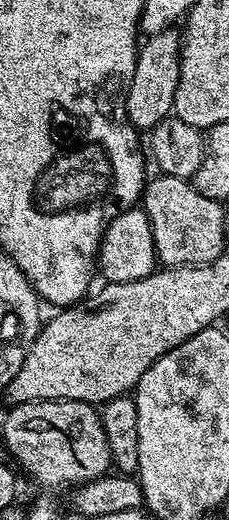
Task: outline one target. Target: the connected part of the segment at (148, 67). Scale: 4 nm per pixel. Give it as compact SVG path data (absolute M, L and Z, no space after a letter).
M174 28L162 30L159 34L151 34L139 45L136 68L132 72L130 87L126 90L126 115L135 130L149 132L160 120L171 117L174 109L176 86L180 81L181 46L182 39L179 31Z

